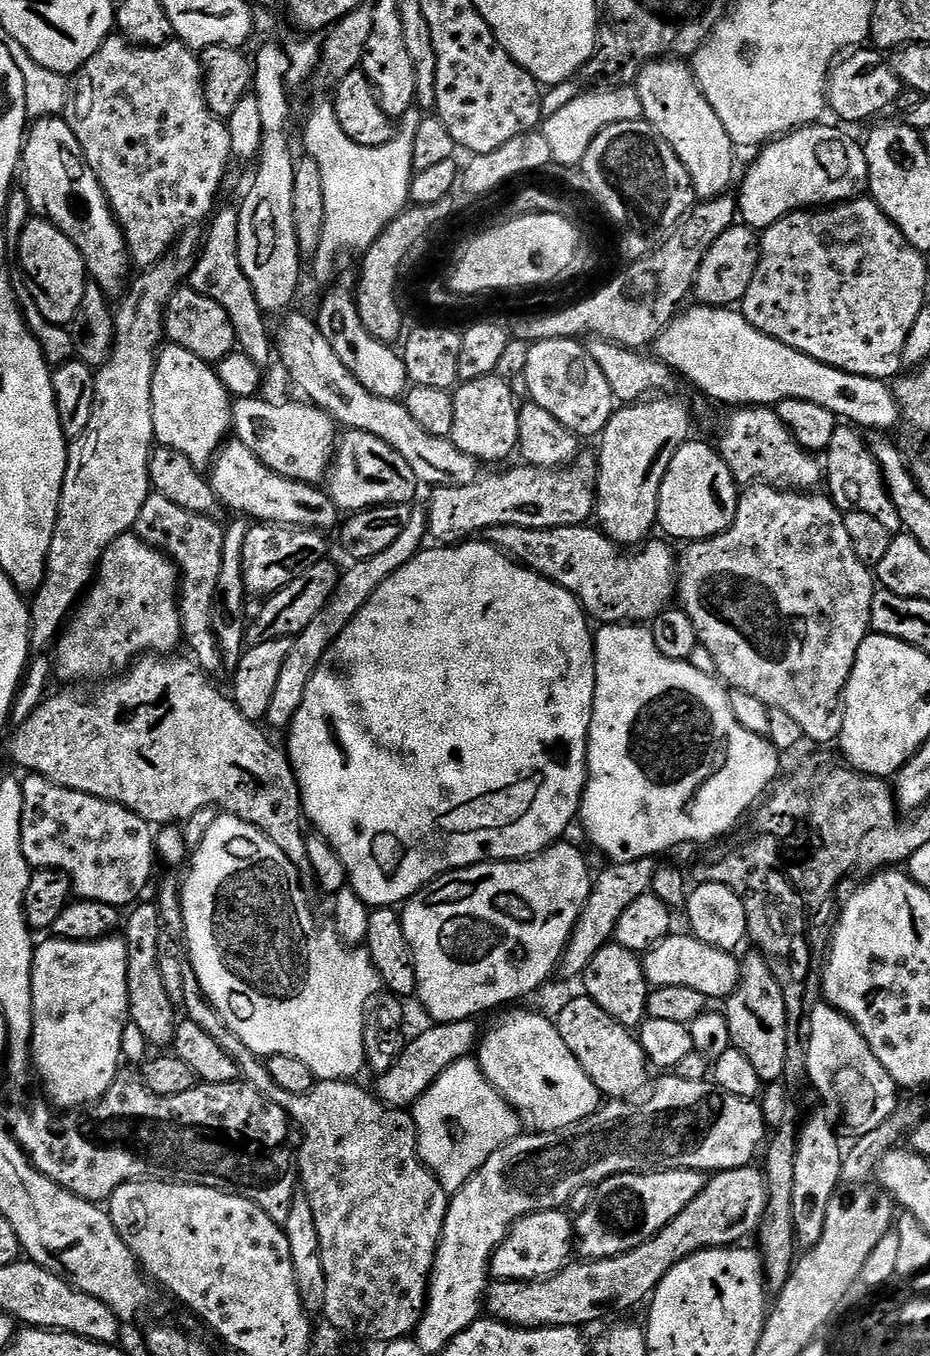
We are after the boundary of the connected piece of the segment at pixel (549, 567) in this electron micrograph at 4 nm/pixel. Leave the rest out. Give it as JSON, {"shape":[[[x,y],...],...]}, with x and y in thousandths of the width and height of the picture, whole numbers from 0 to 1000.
{"shape":[[[537,386],[525,390],[523,393],[524,400],[543,407],[556,416],[562,416],[565,419],[574,420],[580,425],[586,425],[588,428],[595,428],[600,432],[617,438],[620,444],[628,448],[629,452],[640,459],[642,457],[642,461],[645,462],[672,459],[700,459],[704,454],[724,445],[729,410],[726,406],[723,408],[724,402],[717,397],[705,397],[698,397],[687,406],[671,406],[641,388],[567,389],[552,386]]]}

